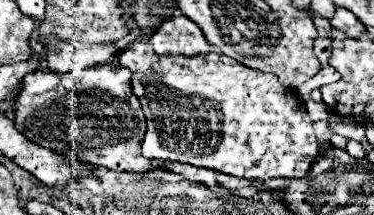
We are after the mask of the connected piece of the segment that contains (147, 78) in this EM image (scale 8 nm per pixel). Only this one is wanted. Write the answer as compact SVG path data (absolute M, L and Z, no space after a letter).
M140 40L128 44L118 56L118 62L132 72L132 90L138 96L148 122L148 132L142 142L142 154L146 158L186 162L238 178L268 180L304 178L320 152L304 102L292 88L284 88L274 74L246 68L218 52L156 56L152 44Z

